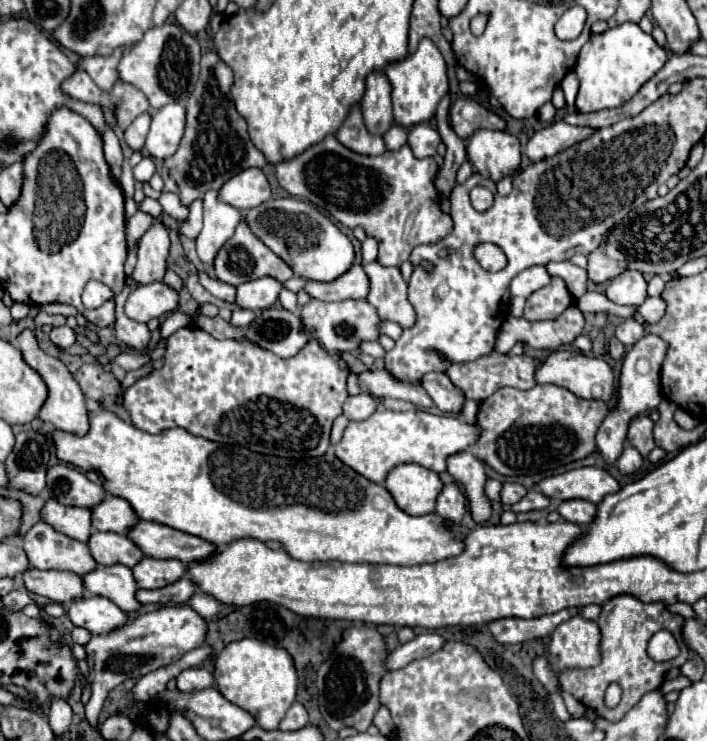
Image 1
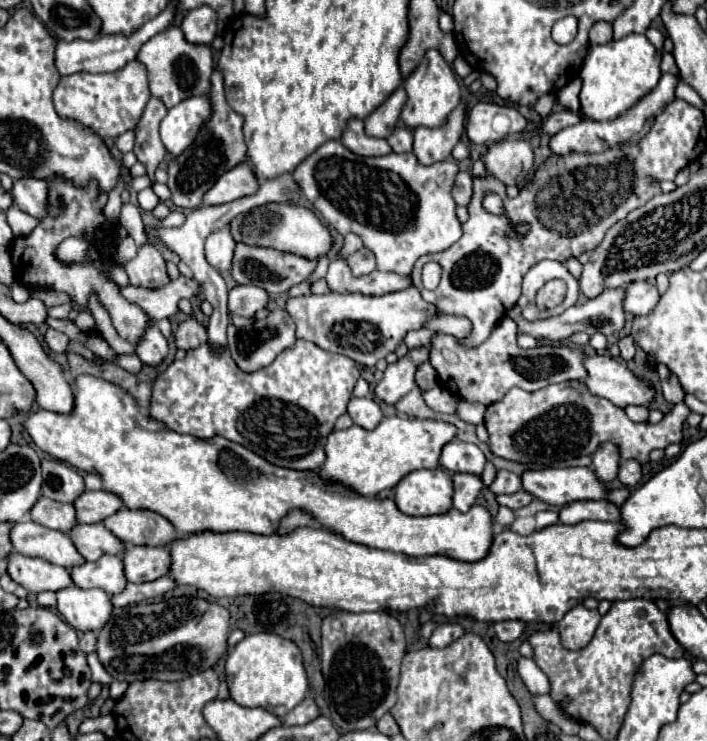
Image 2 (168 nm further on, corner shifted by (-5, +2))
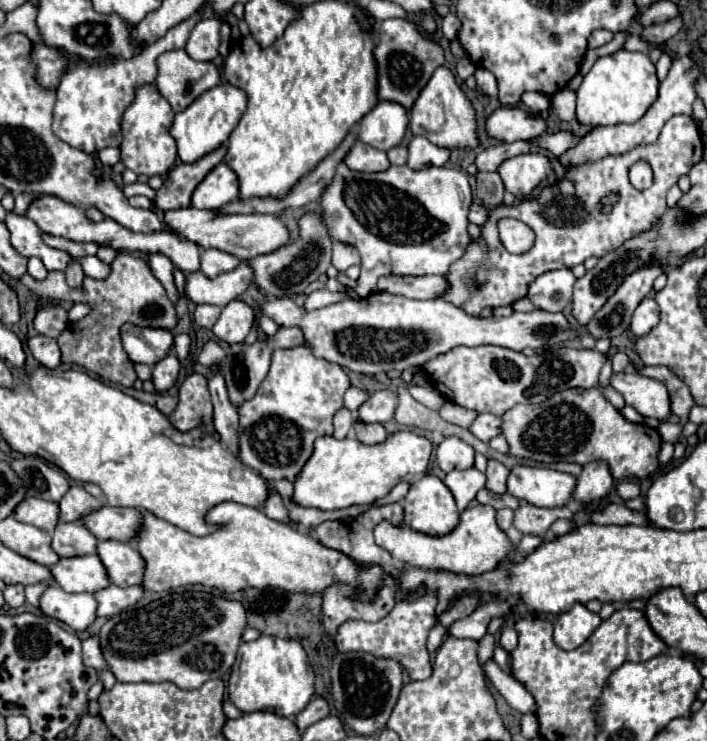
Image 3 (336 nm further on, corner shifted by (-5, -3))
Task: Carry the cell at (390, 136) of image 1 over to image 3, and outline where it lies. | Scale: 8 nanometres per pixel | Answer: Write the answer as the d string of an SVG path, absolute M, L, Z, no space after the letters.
M394 146L388 150L390 164L404 164L408 160L408 148L406 146Z

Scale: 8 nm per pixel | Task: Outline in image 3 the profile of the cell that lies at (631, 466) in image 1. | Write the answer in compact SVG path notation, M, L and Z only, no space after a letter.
M624 480L624 482L618 482L616 486L618 494L622 500L630 500L630 498L636 498L640 496L640 486L636 482L630 482L630 480Z

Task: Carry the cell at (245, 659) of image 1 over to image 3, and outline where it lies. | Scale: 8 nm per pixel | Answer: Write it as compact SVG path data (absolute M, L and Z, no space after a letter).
M260 636L258 640L240 644L240 656L228 680L228 698L242 712L268 710L278 716L292 718L306 708L314 694L314 672L308 666L304 648L296 640L276 636Z

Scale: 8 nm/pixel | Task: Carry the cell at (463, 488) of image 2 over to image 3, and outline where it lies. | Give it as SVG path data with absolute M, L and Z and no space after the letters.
M468 468L468 470L448 472L444 478L444 484L452 490L458 510L464 512L468 508L468 504L476 498L478 490L484 488L486 480L484 480L482 472L478 472L476 468Z

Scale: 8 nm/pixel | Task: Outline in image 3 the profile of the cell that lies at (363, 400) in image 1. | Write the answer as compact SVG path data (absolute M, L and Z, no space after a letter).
M360 420L354 422L354 432L356 432L356 438L364 444L378 444L378 442L384 442L388 436L382 424L366 424Z

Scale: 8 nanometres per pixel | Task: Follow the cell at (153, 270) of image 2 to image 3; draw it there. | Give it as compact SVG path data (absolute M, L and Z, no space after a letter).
M120 252L116 260L110 264L112 272L106 280L84 278L80 290L68 288L62 272L50 272L44 280L36 280L30 274L24 274L20 282L38 298L38 300L72 300L72 302L88 302L92 312L70 324L70 330L64 330L58 338L62 350L62 362L78 364L96 376L118 382L122 386L132 386L136 380L136 372L128 354L124 354L120 342L120 326L124 322L132 322L136 326L156 326L156 328L174 328L176 326L176 310L166 296L164 286L152 274L148 260L144 256L134 256L128 252Z

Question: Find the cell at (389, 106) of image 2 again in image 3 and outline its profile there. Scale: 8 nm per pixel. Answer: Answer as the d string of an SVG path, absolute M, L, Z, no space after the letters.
M382 100L358 122L358 138L386 152L402 142L406 126L408 110L398 102Z

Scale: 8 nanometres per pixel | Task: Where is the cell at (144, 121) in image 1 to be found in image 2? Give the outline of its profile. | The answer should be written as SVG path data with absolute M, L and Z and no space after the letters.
M126 131L124 135L120 135L120 137L116 139L116 147L118 147L120 153L132 151L132 147L134 147L134 131Z

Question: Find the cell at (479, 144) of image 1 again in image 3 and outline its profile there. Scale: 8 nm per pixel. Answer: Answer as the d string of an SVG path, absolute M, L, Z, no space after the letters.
M540 152L518 154L504 160L498 166L498 174L506 190L510 190L516 198L524 198L550 174L550 162Z

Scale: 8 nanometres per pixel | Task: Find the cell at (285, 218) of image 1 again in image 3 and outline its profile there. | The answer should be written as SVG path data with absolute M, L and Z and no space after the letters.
M180 208L180 210L168 210L164 214L164 222L182 234L184 238L196 242L202 248L218 248L228 254L238 256L240 260L250 260L260 254L276 252L278 248L292 242L288 226L272 214L232 214L232 216L220 216L212 210L198 210L198 208Z

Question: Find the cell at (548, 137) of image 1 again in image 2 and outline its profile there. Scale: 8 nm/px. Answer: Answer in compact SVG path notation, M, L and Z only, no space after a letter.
M662 73L658 87L654 91L650 91L646 97L642 97L626 115L618 117L616 121L608 121L608 123L600 123L600 121L594 121L594 119L582 119L580 123L570 125L570 127L562 129L560 133L556 133L550 139L550 149L556 155L570 155L574 151L578 151L578 153L600 153L600 151L606 151L608 147L620 147L624 143L638 143L650 131L656 115L660 115L660 111L664 111L664 107L668 103L672 103L672 99L676 99L674 89L676 89L678 83L680 81L678 81L676 75Z

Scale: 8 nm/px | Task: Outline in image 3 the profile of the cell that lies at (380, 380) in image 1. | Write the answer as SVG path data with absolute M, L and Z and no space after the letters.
M446 400L440 410L438 410L440 418L444 418L446 422L452 422L452 424L458 424L462 428L468 428L472 424L472 420L476 418L476 412L468 410L468 408L462 408L458 404L452 404L450 400Z

